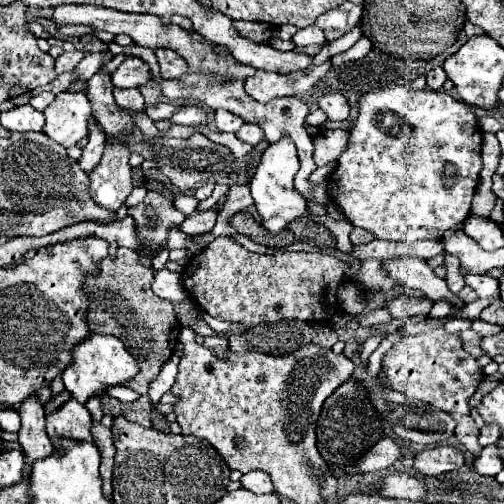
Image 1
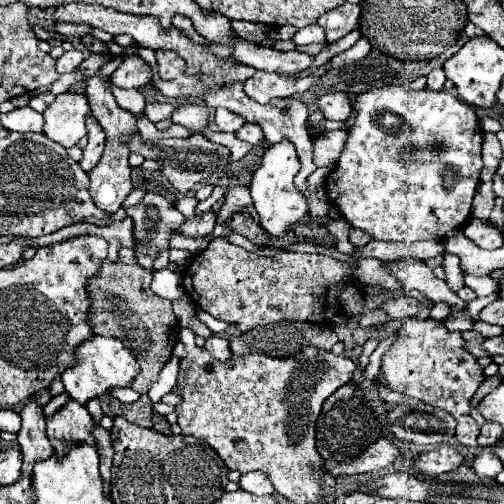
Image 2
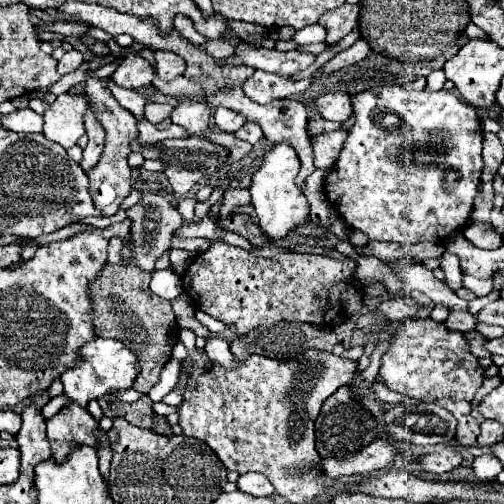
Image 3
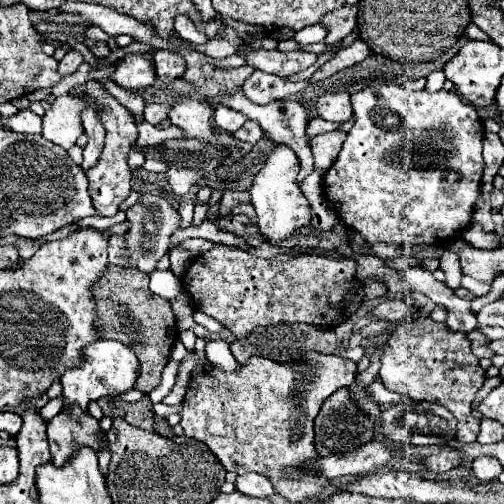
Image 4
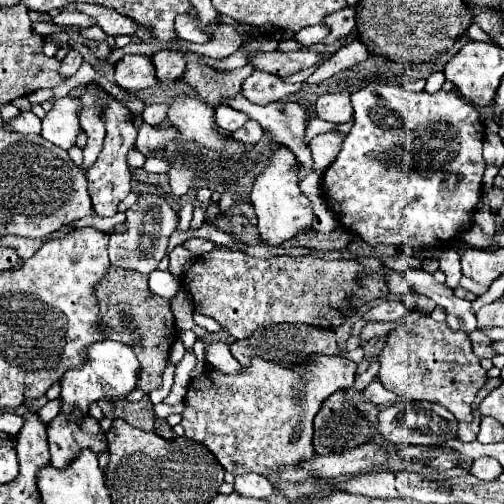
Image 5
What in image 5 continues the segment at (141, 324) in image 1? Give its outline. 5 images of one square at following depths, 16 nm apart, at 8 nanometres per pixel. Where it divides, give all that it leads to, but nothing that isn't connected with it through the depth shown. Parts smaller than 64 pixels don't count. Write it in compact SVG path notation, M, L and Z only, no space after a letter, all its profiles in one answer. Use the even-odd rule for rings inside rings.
M112 266L108 276L96 286L96 296L100 306L100 322L106 324L104 326L106 336L110 340L118 340L130 346L138 362L142 364L138 388L146 392L160 388L162 372L168 364L168 352L172 342L176 340L176 326L174 326L170 302L150 292L148 276L140 276L136 272L128 272L116 266Z

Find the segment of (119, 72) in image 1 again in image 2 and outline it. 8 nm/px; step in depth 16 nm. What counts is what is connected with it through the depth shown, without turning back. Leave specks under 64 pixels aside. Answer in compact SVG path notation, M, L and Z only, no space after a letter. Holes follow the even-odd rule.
M126 54L122 64L118 66L118 70L110 76L110 80L120 88L140 90L140 88L144 88L144 84L154 80L154 74L146 60L142 60L136 54Z

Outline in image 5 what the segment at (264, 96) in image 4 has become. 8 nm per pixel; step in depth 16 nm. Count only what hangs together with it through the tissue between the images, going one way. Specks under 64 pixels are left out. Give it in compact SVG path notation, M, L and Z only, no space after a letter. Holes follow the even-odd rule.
M254 70L242 82L242 96L254 104L260 104L260 106L278 102L294 92L300 92L300 90L302 90L302 84L286 84L278 76L262 72L262 70Z

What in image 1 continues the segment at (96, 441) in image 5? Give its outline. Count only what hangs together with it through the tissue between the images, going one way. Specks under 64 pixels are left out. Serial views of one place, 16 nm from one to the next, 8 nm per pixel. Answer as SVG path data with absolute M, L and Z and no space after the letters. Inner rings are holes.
M68 400L54 414L46 416L48 436L50 436L52 446L58 452L64 452L62 438L94 442L94 438L90 434L90 428L92 428L92 416L90 416L90 412L86 410L86 406L82 406L76 400Z

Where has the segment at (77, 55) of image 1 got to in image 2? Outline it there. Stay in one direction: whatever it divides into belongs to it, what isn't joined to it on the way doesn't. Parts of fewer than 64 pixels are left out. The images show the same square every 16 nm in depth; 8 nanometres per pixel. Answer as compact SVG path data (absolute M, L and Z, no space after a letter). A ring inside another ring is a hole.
M78 50L64 52L64 56L62 56L62 58L58 60L58 64L56 64L56 70L58 70L60 74L74 72L74 70L80 66L82 60L84 60L84 56L82 56L82 52L78 52Z

